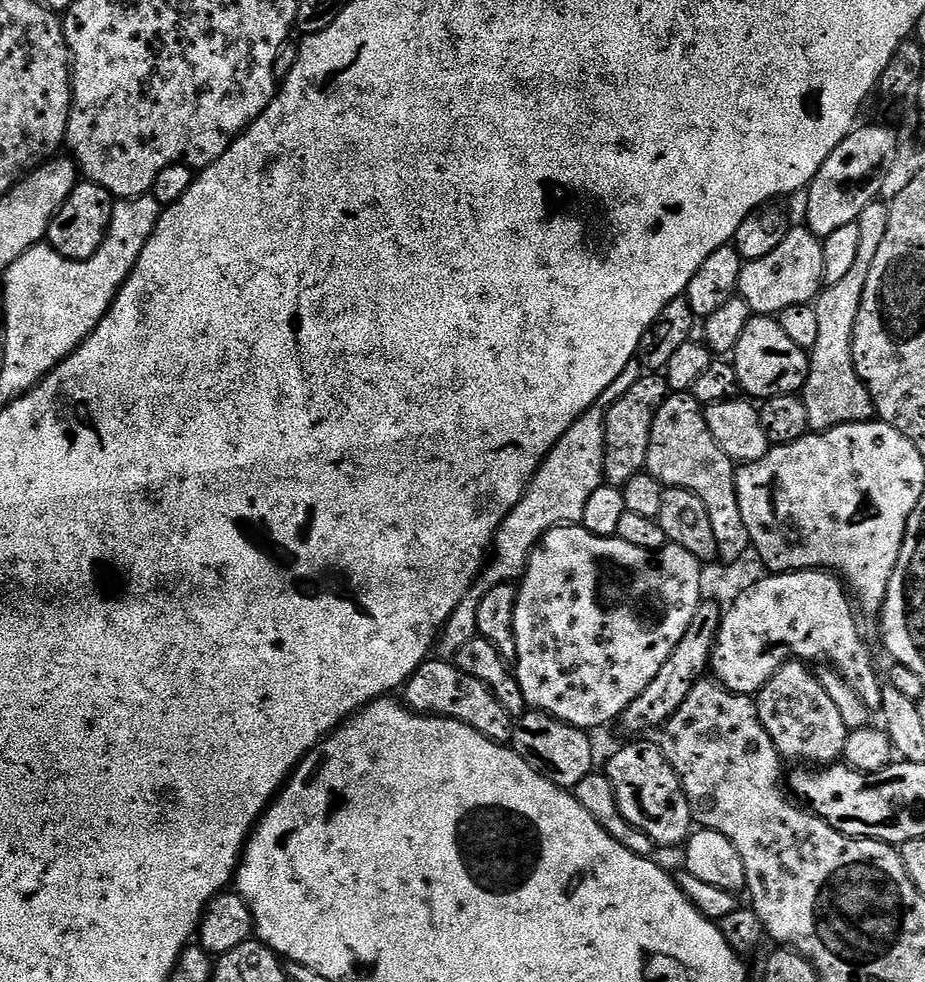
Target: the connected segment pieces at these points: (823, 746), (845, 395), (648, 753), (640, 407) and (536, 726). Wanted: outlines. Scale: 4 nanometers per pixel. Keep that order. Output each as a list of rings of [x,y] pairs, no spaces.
[[[789,660],[762,686],[754,699],[758,719],[770,734],[785,761],[801,760],[804,766],[831,766],[843,757],[849,728],[830,694],[822,690],[820,677],[803,660]]]
[[[877,202],[866,206],[855,224],[860,233],[854,267],[839,282],[827,285],[814,301],[818,314],[818,342],[814,342],[810,350],[808,381],[804,383],[802,399],[809,429],[816,434],[829,432],[839,424],[863,424],[874,416],[870,394],[856,373],[852,343],[858,310],[862,306],[862,294],[866,290],[866,278],[870,278],[870,266],[874,266],[878,246],[882,246],[882,238],[886,238],[886,226],[890,226],[889,205]]]
[[[655,743],[628,744],[618,749],[608,760],[606,775],[626,822],[630,822],[638,831],[645,832],[653,845],[680,846],[688,840],[694,828],[690,802],[682,790],[678,774],[674,774],[664,752]]]
[[[644,374],[618,402],[607,405],[604,413],[604,480],[615,488],[623,489],[630,478],[645,471],[650,450],[650,430],[662,402],[670,395],[667,380],[660,374]]]
[[[529,710],[515,721],[512,729],[511,748],[530,767],[547,776],[554,786],[575,790],[578,782],[594,770],[592,764],[592,740],[583,728],[575,728],[545,712]]]

